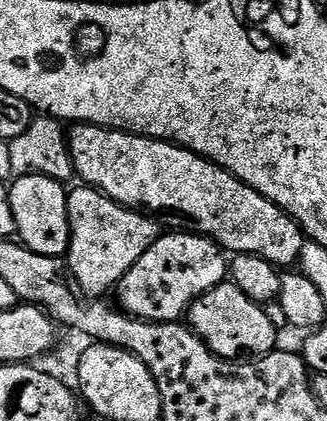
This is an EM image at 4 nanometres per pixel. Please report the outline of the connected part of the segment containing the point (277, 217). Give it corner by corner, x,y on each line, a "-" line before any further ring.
75,123
68,132
73,171
83,185
97,188
103,196
112,198
126,208
147,213
159,221
170,223
174,230
185,230
213,240
230,254
243,252
264,258
279,269
286,270
298,264
304,243
304,233
297,222
282,212
268,198
240,182
231,172
221,168
189,148
181,148
169,140
153,140
150,136
135,136
119,132
117,128
101,128
99,124

